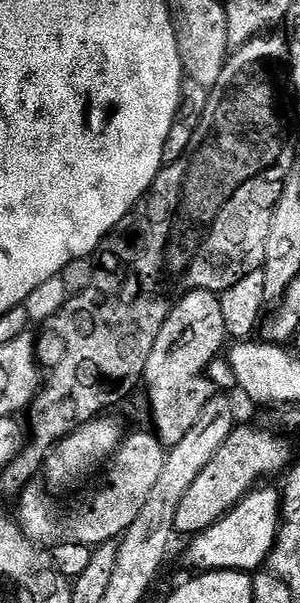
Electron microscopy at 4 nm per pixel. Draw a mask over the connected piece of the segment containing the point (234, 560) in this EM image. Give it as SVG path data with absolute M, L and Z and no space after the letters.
M258 487L247 494L225 517L196 534L189 545L189 561L197 571L236 569L257 571L268 562L269 554L277 541L281 524L282 494L273 489Z

